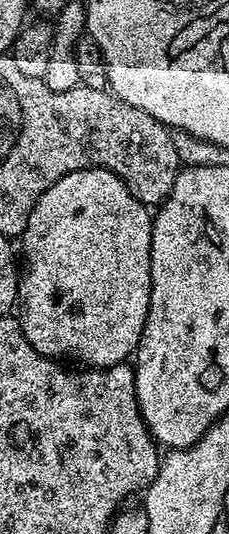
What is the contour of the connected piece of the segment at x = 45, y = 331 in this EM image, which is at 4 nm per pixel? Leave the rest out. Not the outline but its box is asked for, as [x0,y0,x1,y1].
[18,167,153,369]

